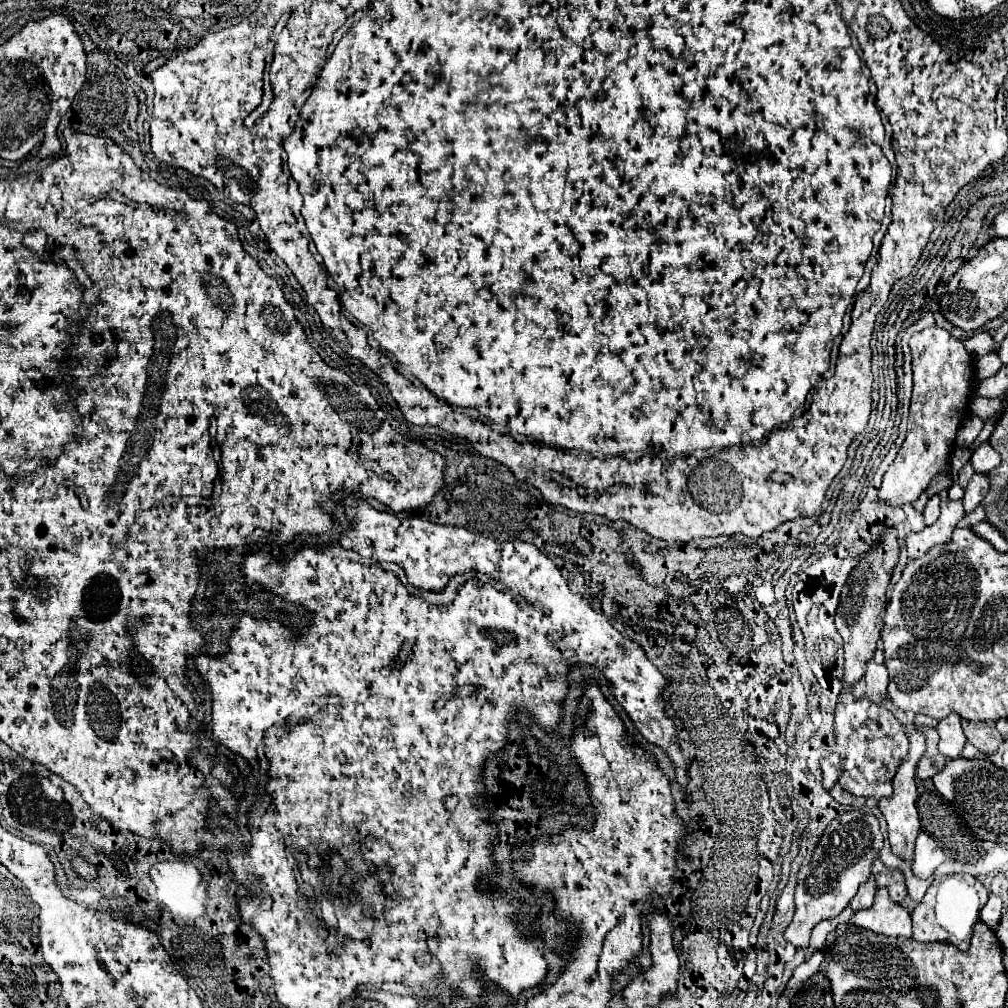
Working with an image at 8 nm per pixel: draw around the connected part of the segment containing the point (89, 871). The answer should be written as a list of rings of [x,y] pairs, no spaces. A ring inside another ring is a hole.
[[[74,857],[72,863],[74,863],[74,871],[80,877],[84,877],[84,879],[94,879],[96,877],[96,867],[90,865],[90,863],[86,863],[82,857]]]

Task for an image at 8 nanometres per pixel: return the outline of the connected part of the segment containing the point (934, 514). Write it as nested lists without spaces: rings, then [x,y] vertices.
[[[934,495],[930,497],[930,501],[926,503],[926,509],[924,509],[924,523],[926,525],[932,525],[940,515],[940,497]]]

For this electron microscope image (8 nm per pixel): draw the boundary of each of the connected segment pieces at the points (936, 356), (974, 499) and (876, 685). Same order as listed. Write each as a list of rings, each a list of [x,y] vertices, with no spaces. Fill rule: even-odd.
[[[938,325],[922,329],[910,337],[910,349],[914,391],[908,415],[908,433],[894,463],[884,473],[878,495],[892,503],[912,503],[938,471],[950,467],[956,435],[970,413],[970,403],[966,403],[966,399],[972,395],[972,385],[976,383],[976,361],[972,353],[968,353],[964,343],[954,339],[946,329]]]
[[[974,473],[972,475],[972,479],[964,491],[964,499],[962,499],[966,513],[974,511],[982,503],[982,499],[986,497],[988,487],[990,487],[990,479],[986,479],[986,477],[988,477],[988,473]]]
[[[870,659],[864,681],[866,681],[866,697],[874,703],[882,703],[886,697],[886,687],[888,687],[886,667],[878,665],[874,659]]]

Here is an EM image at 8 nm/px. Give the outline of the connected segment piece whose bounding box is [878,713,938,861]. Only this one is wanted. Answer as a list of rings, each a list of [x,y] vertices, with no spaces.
[[[914,715],[912,723],[906,725],[906,735],[910,739],[910,751],[906,755],[906,759],[902,761],[902,765],[898,767],[896,771],[896,777],[892,779],[892,785],[894,785],[894,793],[890,797],[882,797],[878,801],[878,809],[882,811],[882,815],[886,817],[888,821],[888,839],[890,839],[890,845],[892,845],[892,853],[902,857],[902,859],[908,859],[912,861],[914,859],[914,841],[918,837],[918,833],[921,831],[921,823],[918,811],[916,811],[916,799],[918,799],[918,791],[916,791],[916,767],[918,767],[918,761],[924,757],[926,753],[926,737],[922,735],[920,727],[936,727],[938,721],[936,719],[930,719],[926,715]]]

